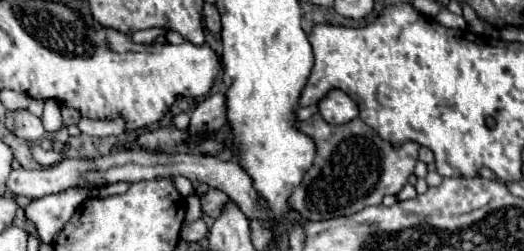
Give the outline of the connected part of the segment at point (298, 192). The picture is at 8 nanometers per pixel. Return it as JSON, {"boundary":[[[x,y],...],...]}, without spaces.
{"boundary":[[[319,113],[307,121],[299,121],[297,129],[315,141],[317,153],[309,171],[303,175],[299,187],[295,187],[287,199],[287,205],[303,219],[323,221],[341,215],[353,215],[369,205],[379,205],[385,195],[397,195],[407,183],[417,163],[419,145],[405,141],[401,147],[381,139],[361,119],[353,119],[347,125],[329,125]]]}

